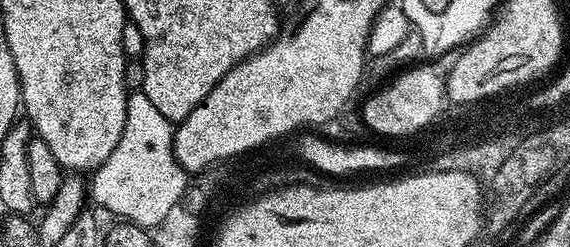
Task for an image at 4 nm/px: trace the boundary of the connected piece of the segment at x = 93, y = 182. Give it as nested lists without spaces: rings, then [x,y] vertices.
[[[134,91],[126,99],[126,118],[124,119],[124,135],[120,135],[120,143],[116,143],[116,151],[108,155],[108,159],[93,172],[89,180],[88,193],[97,207],[108,209],[115,218],[123,222],[146,221],[146,165],[154,165],[154,157],[162,157],[166,153],[166,141],[174,143],[175,126],[156,107],[152,107],[152,99],[148,99],[141,91]]]

